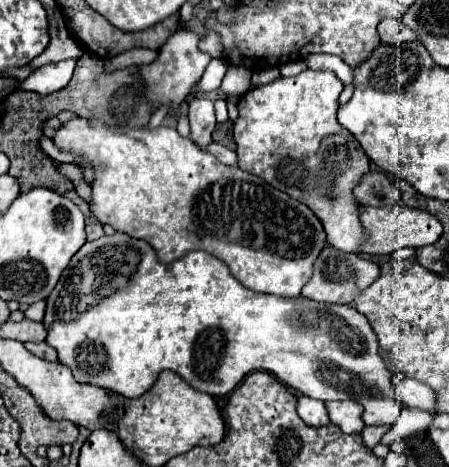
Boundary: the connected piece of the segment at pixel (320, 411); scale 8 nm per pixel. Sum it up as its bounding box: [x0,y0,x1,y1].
[297,395,329,427]

